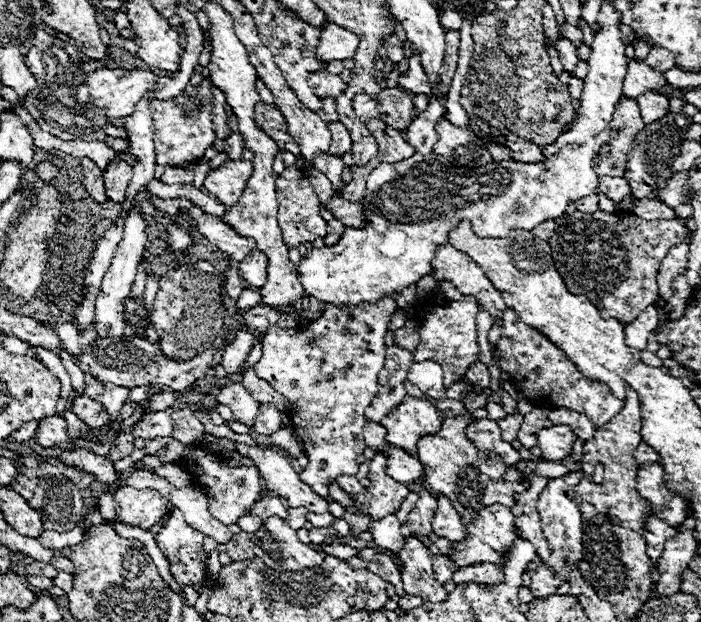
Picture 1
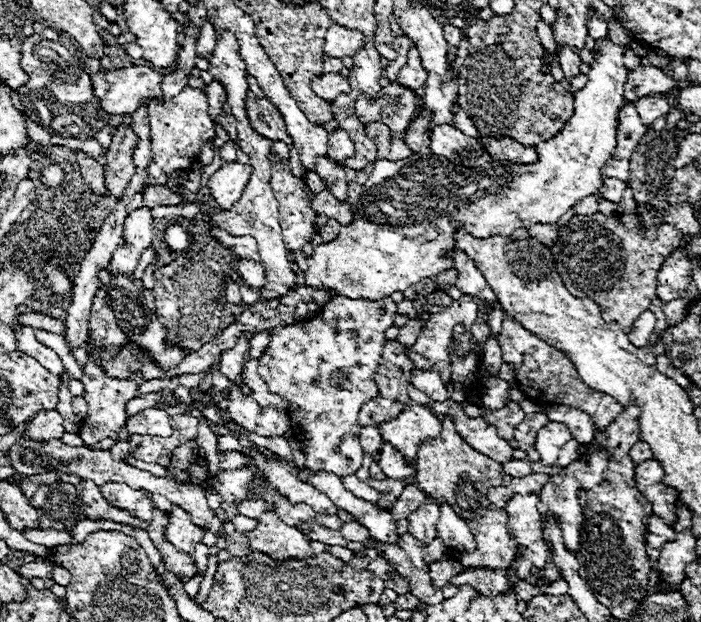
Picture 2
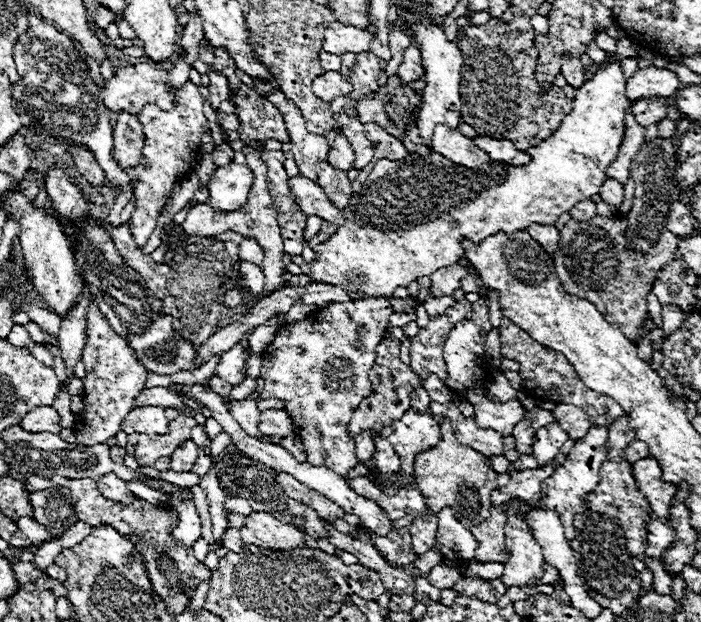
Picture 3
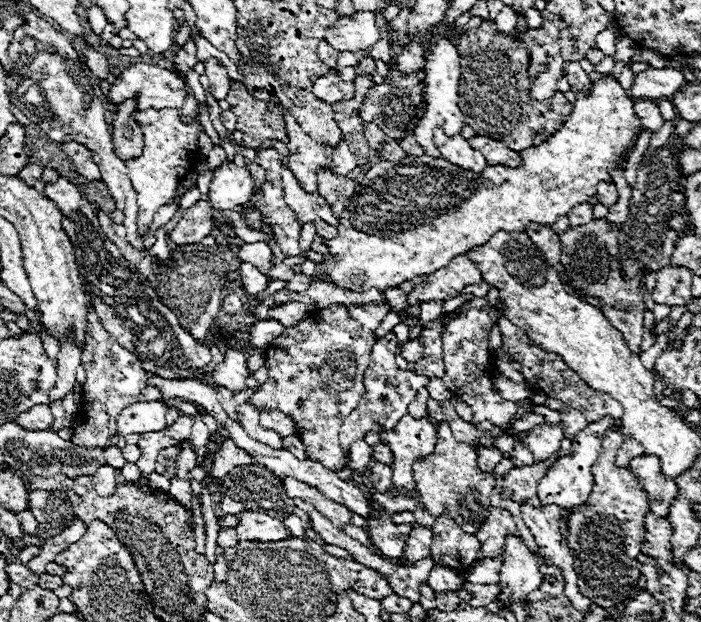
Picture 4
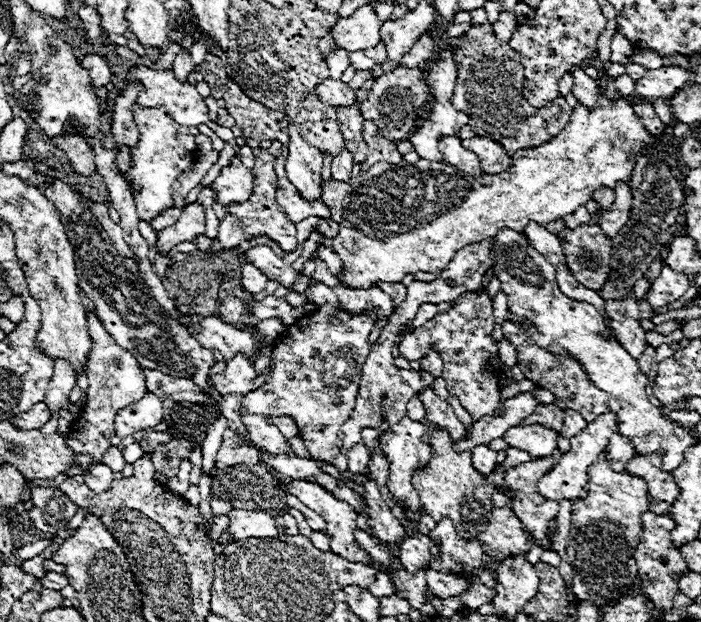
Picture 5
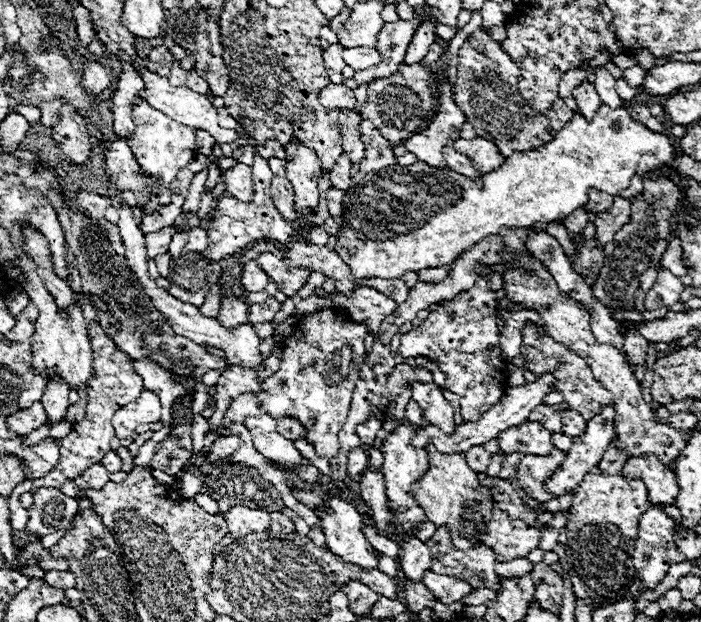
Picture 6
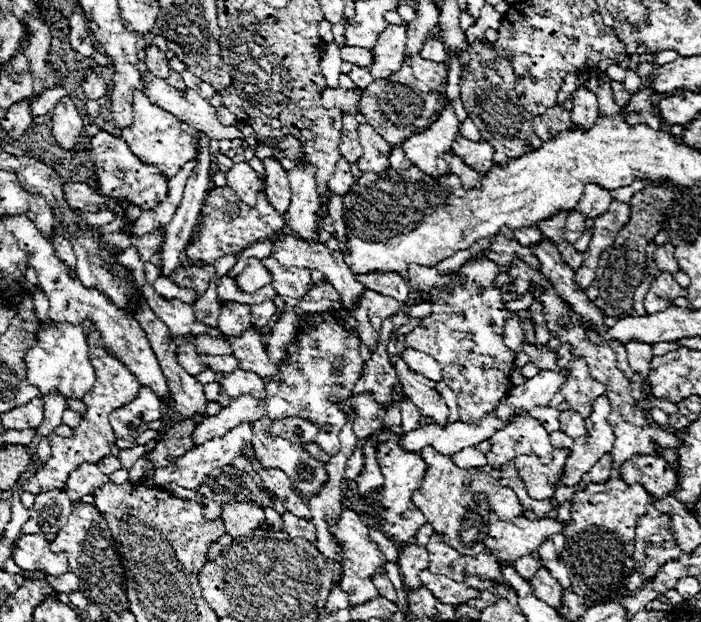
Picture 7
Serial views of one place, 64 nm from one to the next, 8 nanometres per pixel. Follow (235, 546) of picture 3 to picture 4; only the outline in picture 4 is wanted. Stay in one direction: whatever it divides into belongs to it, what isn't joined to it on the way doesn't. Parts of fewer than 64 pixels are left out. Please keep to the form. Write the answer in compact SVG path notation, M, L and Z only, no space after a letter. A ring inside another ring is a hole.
M222 528L218 534L218 546L222 548L234 548L238 544L238 536L234 528Z

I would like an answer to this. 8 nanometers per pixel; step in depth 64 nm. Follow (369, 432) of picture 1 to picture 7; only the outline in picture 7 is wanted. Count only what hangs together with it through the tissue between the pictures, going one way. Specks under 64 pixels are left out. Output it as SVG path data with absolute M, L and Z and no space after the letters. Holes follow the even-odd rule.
M356 448L356 450L352 452L352 456L348 458L344 478L346 478L346 480L356 480L356 478L360 476L362 468L364 468L364 452L362 452L362 448Z

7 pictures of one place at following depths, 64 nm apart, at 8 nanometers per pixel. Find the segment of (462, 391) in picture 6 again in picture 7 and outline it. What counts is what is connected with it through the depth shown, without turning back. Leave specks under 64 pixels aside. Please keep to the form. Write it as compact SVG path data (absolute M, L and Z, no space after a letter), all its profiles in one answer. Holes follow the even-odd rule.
M480 258L468 260L456 274L448 276L440 276L436 268L408 268L410 288L414 292L416 288L432 288L432 292L440 292L440 288L448 288L456 276L464 276L460 288L452 288L452 292L444 292L444 296L430 300L432 314L422 318L412 332L404 334L408 348L424 352L440 364L442 380L458 396L462 422L480 422L480 418L492 412L512 388L510 370L514 368L514 352L504 346L502 334L506 318L514 316L514 312L506 310L500 290L492 284L498 272L500 270L494 262Z

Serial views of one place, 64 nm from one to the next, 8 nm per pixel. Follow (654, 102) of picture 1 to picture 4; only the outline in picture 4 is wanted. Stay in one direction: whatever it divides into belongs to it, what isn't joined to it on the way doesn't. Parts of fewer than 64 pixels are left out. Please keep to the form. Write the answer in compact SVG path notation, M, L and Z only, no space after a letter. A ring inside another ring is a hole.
M640 100L640 102L636 102L634 104L634 112L636 112L636 118L640 120L642 128L646 128L646 130L656 132L664 124L660 108L658 108L658 104L654 100Z

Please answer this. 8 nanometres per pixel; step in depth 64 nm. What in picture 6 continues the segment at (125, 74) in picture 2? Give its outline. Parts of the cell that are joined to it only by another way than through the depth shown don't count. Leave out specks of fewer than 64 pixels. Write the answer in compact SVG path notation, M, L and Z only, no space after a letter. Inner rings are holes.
M148 68L138 70L138 74L140 74L140 78L142 78L144 84L146 84L146 88L140 92L140 98L144 98L150 106L162 110L162 112L168 114L172 120L176 120L176 122L180 122L180 124L184 124L184 126L208 130L210 136L212 136L216 142L220 142L220 144L224 144L224 142L226 142L226 144L236 142L238 132L236 132L236 130L228 130L228 128L218 126L218 122L216 122L216 108L208 102L206 96L202 96L202 94L198 94L198 92L186 88L186 86L172 86L168 78L158 76L158 74L150 72Z

